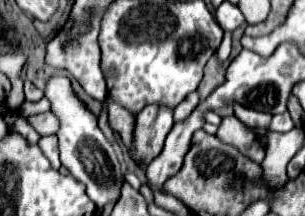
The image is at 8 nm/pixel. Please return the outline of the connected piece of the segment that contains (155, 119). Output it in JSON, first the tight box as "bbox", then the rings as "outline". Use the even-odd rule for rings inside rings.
{"bbox":[129,106,173,166],"outline":[[[147,106],[135,118],[137,120],[129,154],[139,166],[147,166],[159,156],[165,136],[173,128],[173,110],[161,106]]]}

